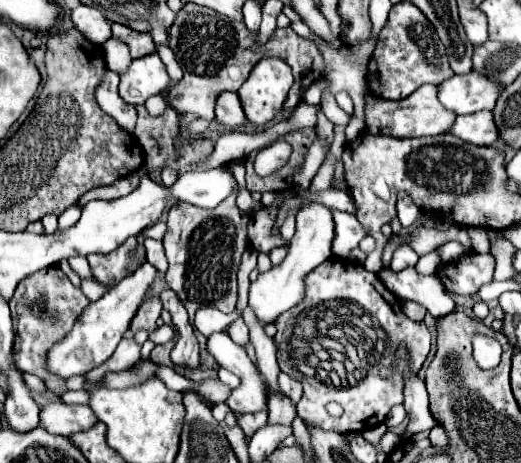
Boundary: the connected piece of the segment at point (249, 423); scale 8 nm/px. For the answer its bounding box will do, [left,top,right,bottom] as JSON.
[235,411,267,439]

